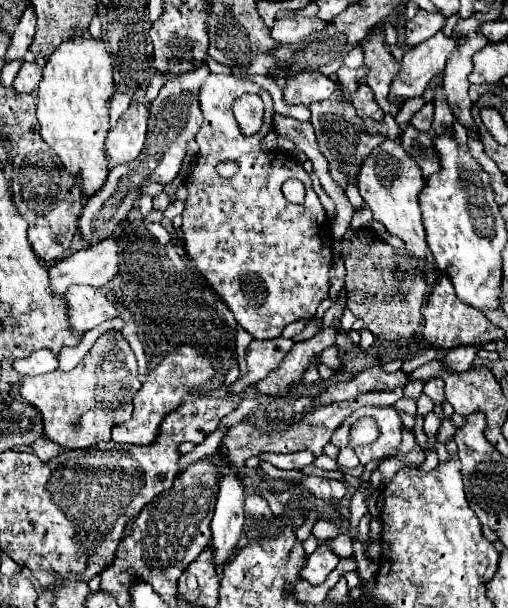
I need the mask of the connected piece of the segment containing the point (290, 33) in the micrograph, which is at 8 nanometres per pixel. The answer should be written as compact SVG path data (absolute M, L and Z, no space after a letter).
M304 16L280 18L280 20L276 20L276 24L272 28L272 36L282 44L302 44L304 38L308 38L314 32L322 32L326 26L328 26L328 22L320 20L318 16L314 16L314 18L304 18Z

